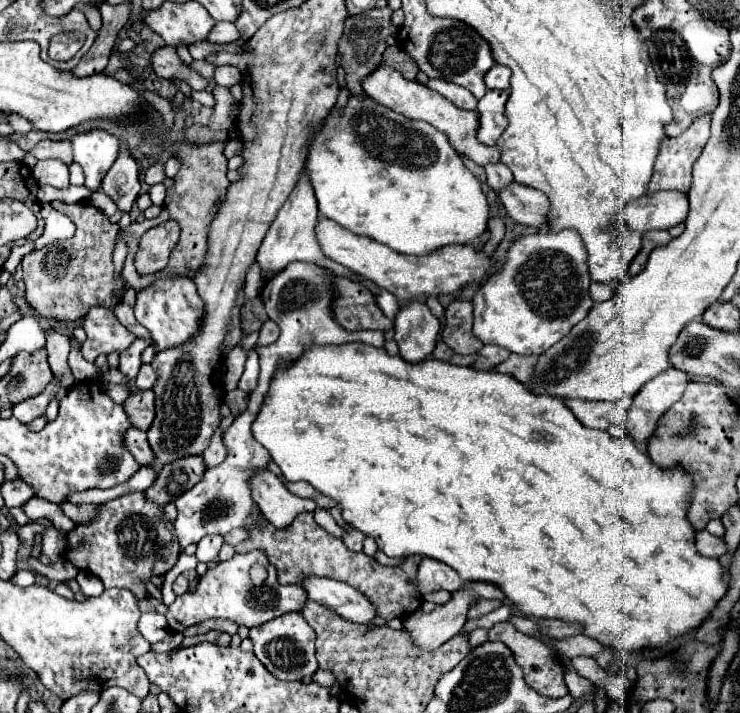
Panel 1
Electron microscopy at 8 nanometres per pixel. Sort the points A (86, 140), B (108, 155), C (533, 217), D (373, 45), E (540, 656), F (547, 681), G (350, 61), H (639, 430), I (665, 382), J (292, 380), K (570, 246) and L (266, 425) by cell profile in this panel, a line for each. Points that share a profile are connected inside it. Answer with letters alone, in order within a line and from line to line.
A B
C
D G
E F
H I
J L
K

